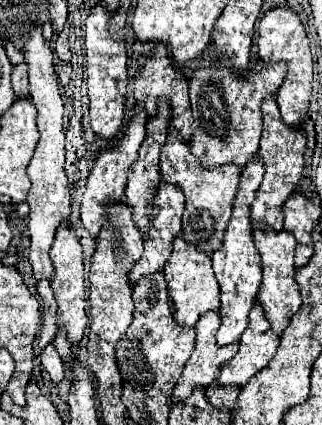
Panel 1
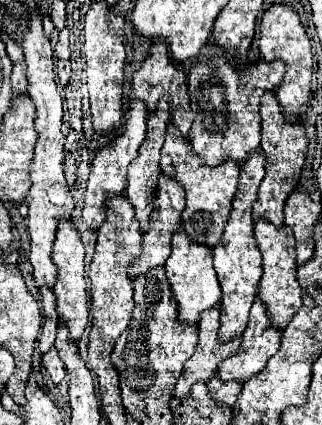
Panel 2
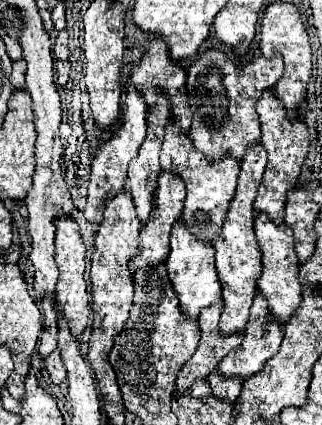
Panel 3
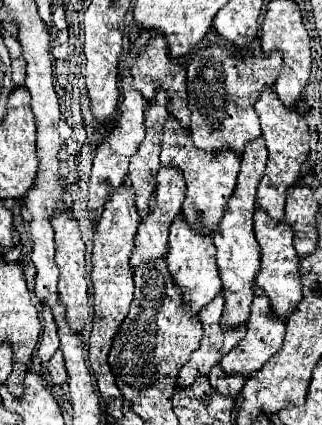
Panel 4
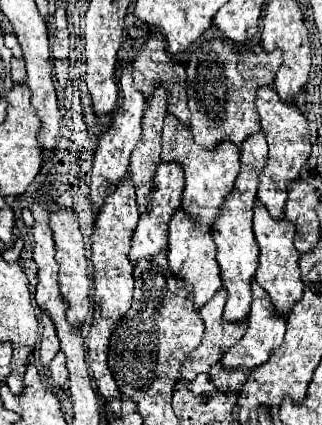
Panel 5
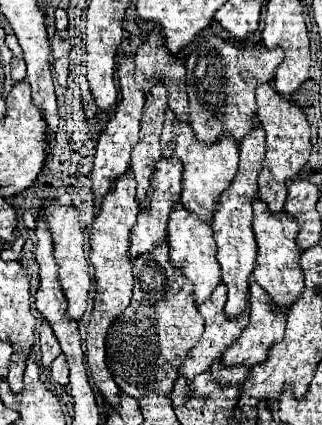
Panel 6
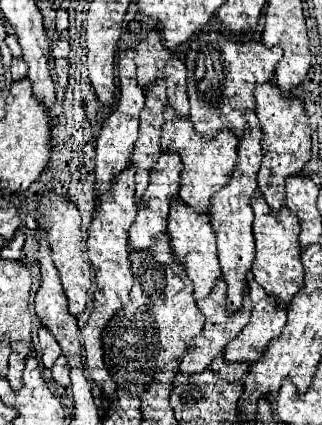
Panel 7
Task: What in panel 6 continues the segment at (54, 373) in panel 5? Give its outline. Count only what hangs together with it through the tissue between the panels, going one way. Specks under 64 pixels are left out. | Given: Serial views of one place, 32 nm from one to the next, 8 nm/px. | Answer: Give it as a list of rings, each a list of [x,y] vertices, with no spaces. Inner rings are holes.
[[[60,354],[52,366],[50,366],[50,374],[58,384],[68,384],[68,366],[66,366],[66,356]]]

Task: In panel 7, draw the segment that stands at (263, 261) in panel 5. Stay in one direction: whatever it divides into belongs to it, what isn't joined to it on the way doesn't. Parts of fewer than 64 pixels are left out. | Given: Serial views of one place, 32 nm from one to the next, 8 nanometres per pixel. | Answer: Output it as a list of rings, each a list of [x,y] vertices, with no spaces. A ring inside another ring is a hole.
[[[254,192],[252,196],[252,208],[254,208],[254,238],[256,238],[256,260],[252,264],[254,280],[272,296],[276,296],[276,302],[290,304],[290,300],[300,292],[302,284],[302,262],[298,246],[298,232],[300,224],[296,222],[296,216],[288,212],[288,208],[282,206],[282,210],[272,212],[266,200],[260,196],[260,192]]]

